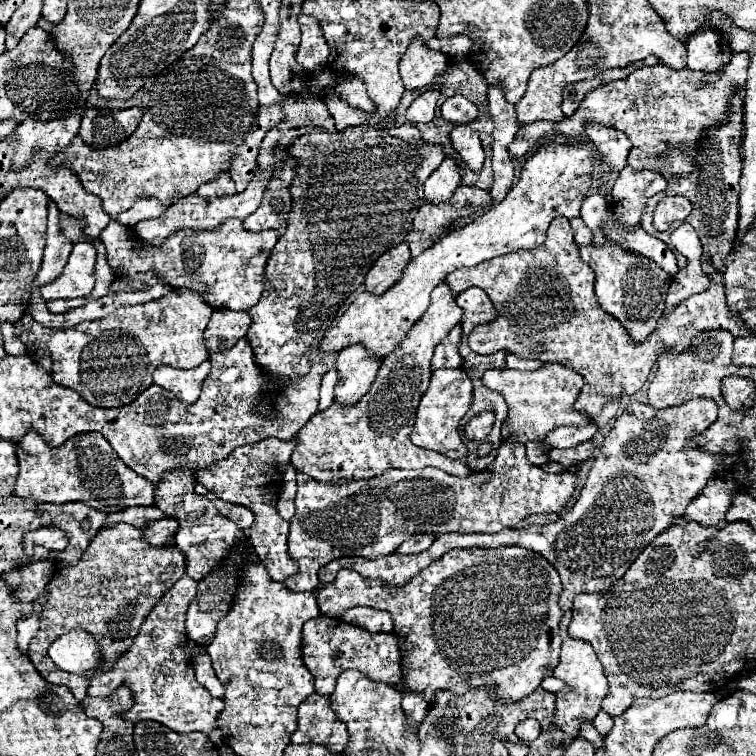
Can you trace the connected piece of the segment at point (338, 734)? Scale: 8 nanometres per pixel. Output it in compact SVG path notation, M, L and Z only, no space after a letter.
M311 694L299 706L299 728L291 738L293 744L323 744L329 752L341 754L347 748L347 726L335 716L329 696Z

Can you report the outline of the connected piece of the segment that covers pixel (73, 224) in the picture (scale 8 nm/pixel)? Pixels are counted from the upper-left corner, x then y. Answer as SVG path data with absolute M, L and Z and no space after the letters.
M61 214L59 218L61 222L61 230L63 234L71 240L71 242L87 242L87 238L81 234L81 218L69 218L67 214Z

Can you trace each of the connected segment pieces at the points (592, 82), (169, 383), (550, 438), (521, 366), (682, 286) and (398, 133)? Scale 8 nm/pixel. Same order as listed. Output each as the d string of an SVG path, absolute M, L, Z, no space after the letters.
M595 76L595 78L589 78L589 80L581 80L577 84L565 86L565 90L563 90L563 112L565 112L565 116L573 116L575 110L579 108L577 102L585 94L589 94L591 90L595 90L597 86L601 86L603 82L607 82L607 80L603 80L601 76Z
M205 360L201 366L193 370L171 370L171 366L161 366L157 374L153 374L155 384L173 392L183 404L193 404L201 394L201 384L209 376L211 362Z
M589 420L585 426L577 428L577 426L563 426L563 428L555 428L547 434L547 438L543 440L547 446L551 448L571 448L577 446L579 442L591 440L593 434L597 432L597 426L593 420Z
M509 356L505 360L505 368L515 368L515 370L537 370L541 368L541 362L537 360L523 360L523 358L517 358L517 356Z
M689 256L687 260L689 260L687 268L679 270L671 278L671 286L669 286L667 300L665 300L665 310L673 310L673 306L677 306L681 300L685 300L685 298L689 298L693 294L705 292L711 286L711 278L701 272L699 256L697 258Z
M391 126L391 128L385 128L385 132L393 134L395 138L401 138L401 140L419 140L421 138L421 132L415 128L415 126Z

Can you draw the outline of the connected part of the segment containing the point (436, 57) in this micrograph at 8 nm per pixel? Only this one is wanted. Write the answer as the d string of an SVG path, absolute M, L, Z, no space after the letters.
M413 40L413 44L403 54L401 64L399 64L401 78L403 78L403 84L407 90L419 90L419 86L429 86L437 74L443 74L447 70L447 66L449 66L449 58L443 52L429 50L421 40Z

